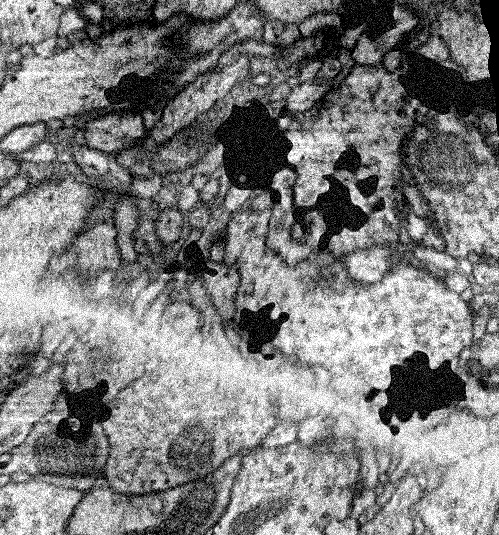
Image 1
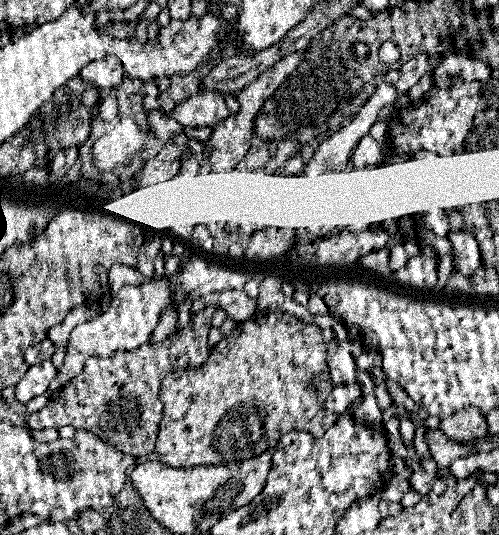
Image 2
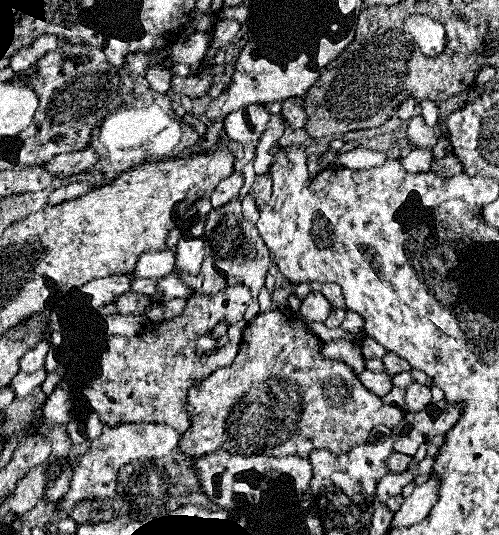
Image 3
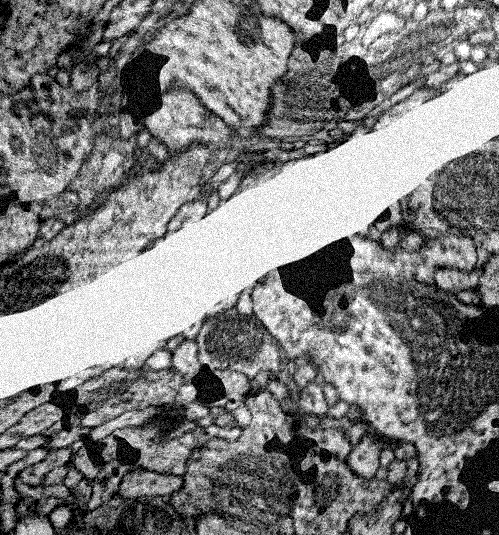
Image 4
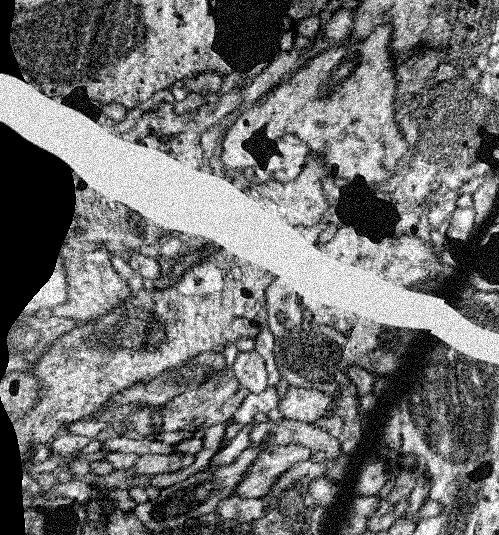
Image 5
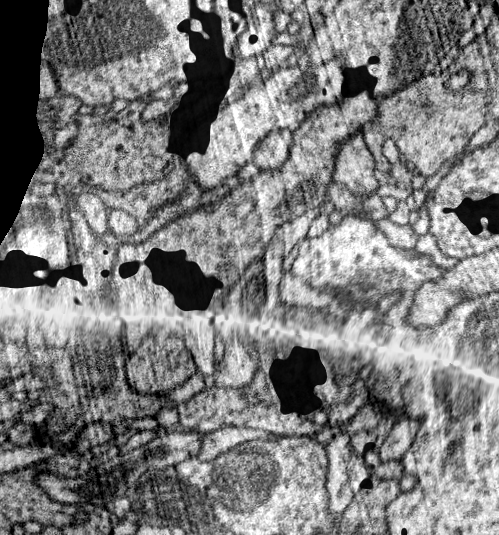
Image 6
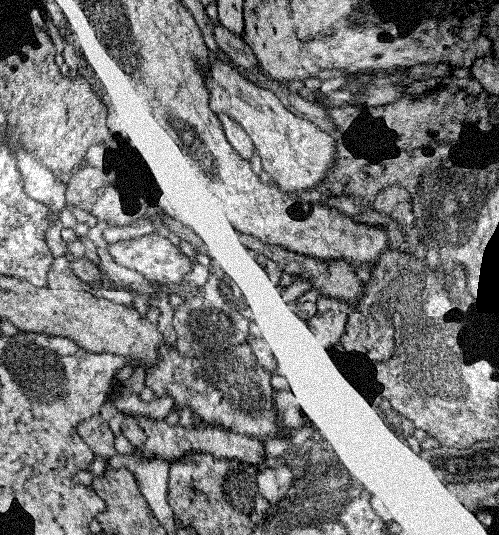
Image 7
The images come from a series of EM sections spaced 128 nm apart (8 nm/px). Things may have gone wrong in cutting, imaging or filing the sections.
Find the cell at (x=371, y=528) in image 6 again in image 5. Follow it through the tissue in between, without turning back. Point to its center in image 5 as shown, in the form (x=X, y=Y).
(x=398, y=534)

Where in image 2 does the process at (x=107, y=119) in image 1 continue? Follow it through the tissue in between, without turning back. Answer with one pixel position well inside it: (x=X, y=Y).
(x=205, y=108)

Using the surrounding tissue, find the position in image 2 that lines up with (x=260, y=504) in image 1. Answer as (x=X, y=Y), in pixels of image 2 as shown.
(x=294, y=481)

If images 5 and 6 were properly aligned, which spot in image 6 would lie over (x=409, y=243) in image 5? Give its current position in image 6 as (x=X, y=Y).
(x=382, y=217)

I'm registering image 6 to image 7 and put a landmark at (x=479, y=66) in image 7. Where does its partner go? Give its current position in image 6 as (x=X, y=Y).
(x=81, y=102)

